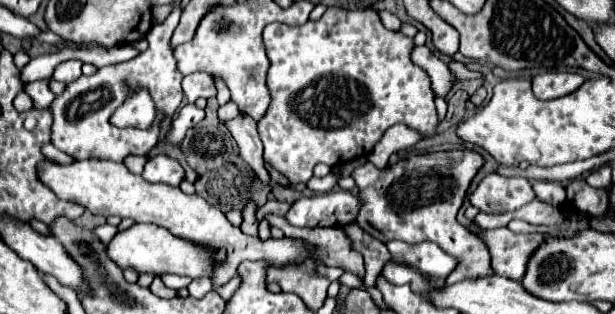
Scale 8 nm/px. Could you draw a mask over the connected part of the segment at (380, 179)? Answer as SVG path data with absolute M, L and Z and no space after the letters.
M441 151L429 155L415 155L389 169L379 170L367 161L361 167L355 167L351 177L359 187L361 199L365 199L365 207L361 207L361 215L357 223L371 237L381 243L399 239L405 243L423 243L433 241L445 253L457 255L461 259L461 267L447 277L447 283L459 283L463 279L477 279L493 275L491 255L481 237L471 235L459 221L457 211L463 205L465 193L469 189L471 179L483 165L483 157L473 151Z

